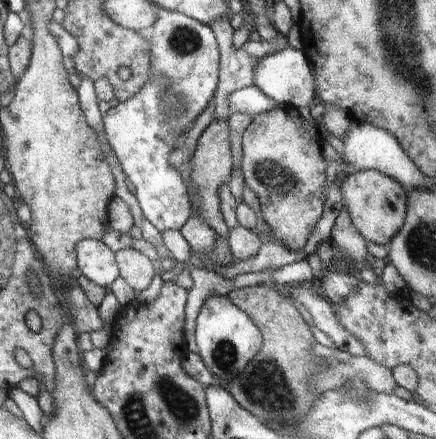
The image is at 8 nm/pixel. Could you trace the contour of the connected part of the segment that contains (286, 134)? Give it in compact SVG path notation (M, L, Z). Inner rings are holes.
M278 105L268 113L256 115L243 134L241 142L243 157L240 168L244 182L256 193L261 215L273 239L291 251L299 251L306 244L324 212L327 164L320 153L322 150L320 140L322 137L318 128L314 128L314 124L306 119L304 111Z

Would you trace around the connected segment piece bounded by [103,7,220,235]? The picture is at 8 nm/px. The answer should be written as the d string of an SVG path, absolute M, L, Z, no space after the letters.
M162 7L155 8L156 20L152 25L153 36L150 41L151 47L151 72L152 78L147 80L147 83L140 89L139 93L132 95L128 100L122 101L116 107L105 106L103 108L103 128L105 129L105 138L108 140L109 146L111 147L113 154L119 161L121 169L127 176L129 183L134 186L134 196L138 200L138 206L142 210L146 220L155 226L163 235L168 231L180 231L183 224L189 219L191 213L191 202L187 194L187 188L184 179L181 177L180 169L172 168L168 163L168 156L170 152L176 147L173 146L177 142L177 136L181 133L184 127L192 126L194 120L204 111L208 106L208 103L212 100L215 95L216 87L219 81L219 68L220 68L220 53L217 45L217 40L212 29L204 23L200 23L199 20L193 19L184 13L169 11Z

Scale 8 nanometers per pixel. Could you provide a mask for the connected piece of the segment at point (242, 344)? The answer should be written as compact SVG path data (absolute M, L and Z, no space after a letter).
M211 295L206 298L195 320L195 343L207 369L218 383L235 377L258 354L263 345L263 336L256 323L236 304L229 301L228 295Z

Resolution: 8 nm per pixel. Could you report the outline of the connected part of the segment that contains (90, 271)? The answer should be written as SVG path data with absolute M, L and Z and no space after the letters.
M84 238L77 245L77 257L82 275L102 288L108 287L119 277L119 265L115 252L104 241Z

